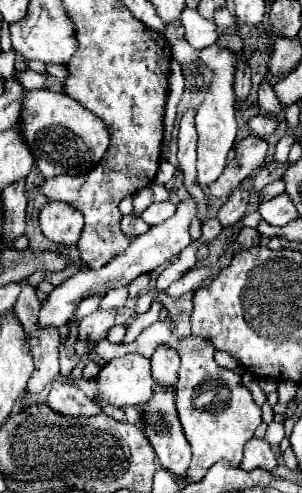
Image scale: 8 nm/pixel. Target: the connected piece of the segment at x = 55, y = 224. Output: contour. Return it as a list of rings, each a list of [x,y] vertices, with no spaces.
[[[48,202],[40,212],[40,226],[46,238],[72,246],[78,242],[80,232],[84,228],[84,218],[70,204]]]

